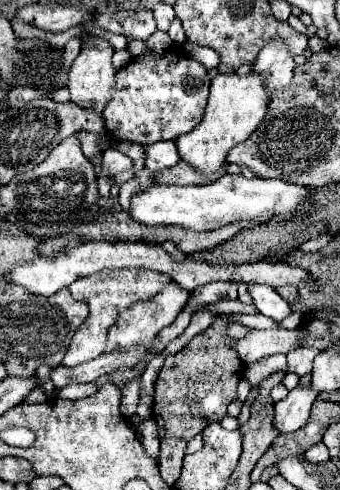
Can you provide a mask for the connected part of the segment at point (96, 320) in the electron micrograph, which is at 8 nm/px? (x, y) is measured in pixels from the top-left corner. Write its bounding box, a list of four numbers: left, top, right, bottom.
[64,269,170,367]

